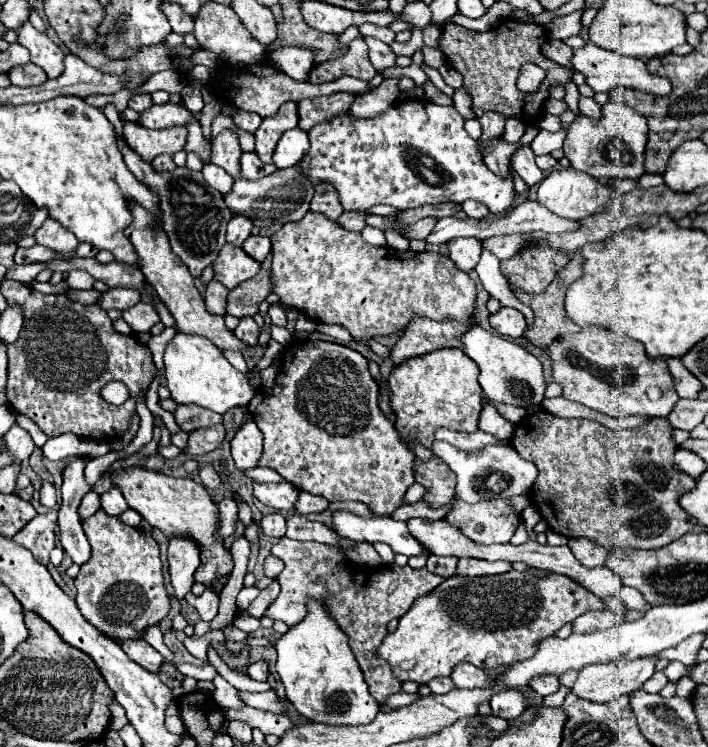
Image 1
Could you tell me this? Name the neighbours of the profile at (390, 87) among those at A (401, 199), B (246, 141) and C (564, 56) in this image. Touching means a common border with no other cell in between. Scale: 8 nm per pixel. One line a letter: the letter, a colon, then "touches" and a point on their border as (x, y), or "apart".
A: touches (371, 115)
B: apart
C: apart

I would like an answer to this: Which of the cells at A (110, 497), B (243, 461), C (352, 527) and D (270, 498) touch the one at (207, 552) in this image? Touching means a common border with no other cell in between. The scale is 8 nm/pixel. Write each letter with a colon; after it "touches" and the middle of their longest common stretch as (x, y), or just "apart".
A: touches (122, 495)
B: apart
C: apart
D: apart

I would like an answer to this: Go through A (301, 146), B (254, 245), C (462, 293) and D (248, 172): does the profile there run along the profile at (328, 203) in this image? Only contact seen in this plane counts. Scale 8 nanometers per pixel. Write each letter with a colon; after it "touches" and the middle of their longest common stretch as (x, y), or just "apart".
A: apart
B: apart
C: touches (322, 214)
D: apart

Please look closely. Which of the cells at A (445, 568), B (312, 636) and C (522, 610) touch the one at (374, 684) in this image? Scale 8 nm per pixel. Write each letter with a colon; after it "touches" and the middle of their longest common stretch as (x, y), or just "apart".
A: touches (434, 573)
B: touches (347, 641)
C: touches (387, 660)

